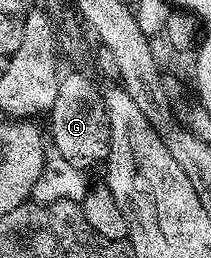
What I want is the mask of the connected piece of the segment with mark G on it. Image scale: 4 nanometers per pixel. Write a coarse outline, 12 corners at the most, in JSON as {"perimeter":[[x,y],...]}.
{"perimeter":[[65,72],[51,148],[91,170],[107,162],[110,127],[99,88]]}

